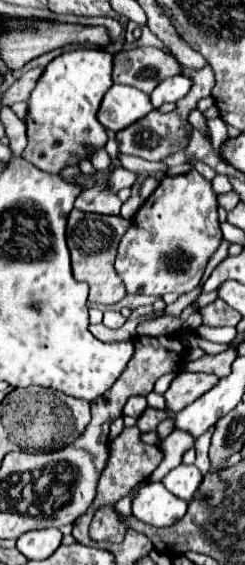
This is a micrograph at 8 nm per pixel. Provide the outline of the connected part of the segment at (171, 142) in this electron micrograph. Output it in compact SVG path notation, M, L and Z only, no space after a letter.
M203 67L199 71L183 69L183 75L189 75L193 79L191 91L177 103L175 111L171 111L171 113L159 113L155 109L155 111L151 111L151 115L143 117L137 123L133 123L131 127L119 131L117 133L117 143L119 143L119 151L121 153L125 153L125 155L137 155L137 157L147 159L147 161L163 161L169 155L173 155L173 153L177 153L177 151L181 151L181 149L187 147L187 143L191 139L191 131L193 131L193 127L189 125L187 117L189 117L189 113L193 109L197 109L199 99L211 95L211 89L215 85L215 77L213 77L211 67Z

